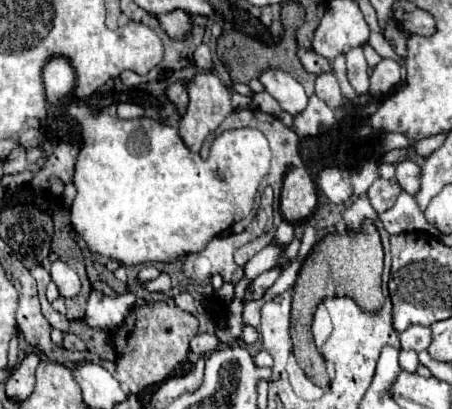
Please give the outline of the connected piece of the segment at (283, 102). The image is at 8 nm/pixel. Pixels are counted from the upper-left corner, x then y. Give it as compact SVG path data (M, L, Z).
M267 70L259 80L263 82L265 90L279 102L283 112L297 116L307 106L307 94L291 74L283 70Z

